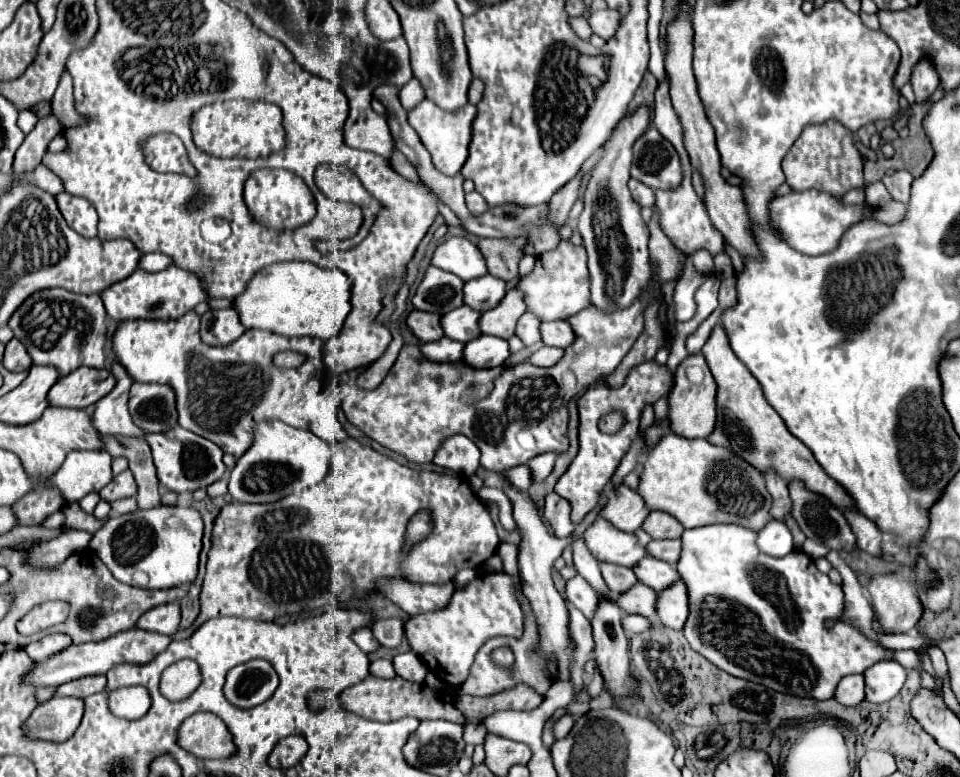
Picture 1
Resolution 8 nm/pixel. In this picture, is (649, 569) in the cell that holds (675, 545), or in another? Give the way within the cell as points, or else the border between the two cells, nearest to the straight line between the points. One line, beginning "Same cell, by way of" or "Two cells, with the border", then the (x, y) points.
Two cells, with the border (650, 557), (655, 557), (659, 560), (664, 560), (669, 564), (676, 565)

